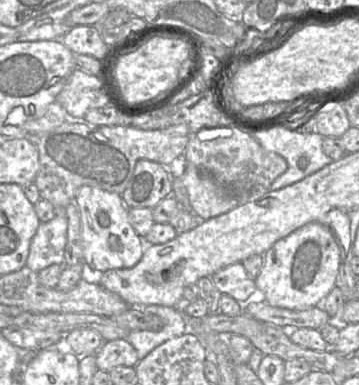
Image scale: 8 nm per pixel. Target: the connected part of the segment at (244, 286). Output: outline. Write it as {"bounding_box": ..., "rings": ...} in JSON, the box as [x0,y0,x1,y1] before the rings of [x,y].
{"bounding_box":[211,263,257,304],"rings":[[[242,263],[229,265],[211,276],[221,294],[228,295],[244,304],[257,289],[255,279],[249,277]]]}

